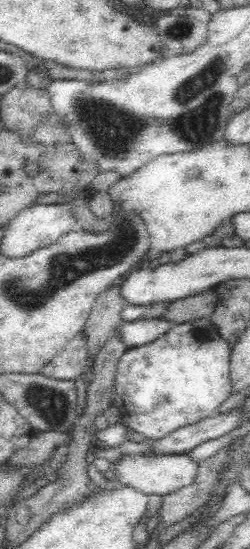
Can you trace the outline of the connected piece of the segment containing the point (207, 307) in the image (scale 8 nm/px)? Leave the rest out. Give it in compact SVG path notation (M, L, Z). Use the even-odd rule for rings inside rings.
M209 289L200 294L168 303L159 317L170 323L190 322L208 317L216 301L217 298Z

